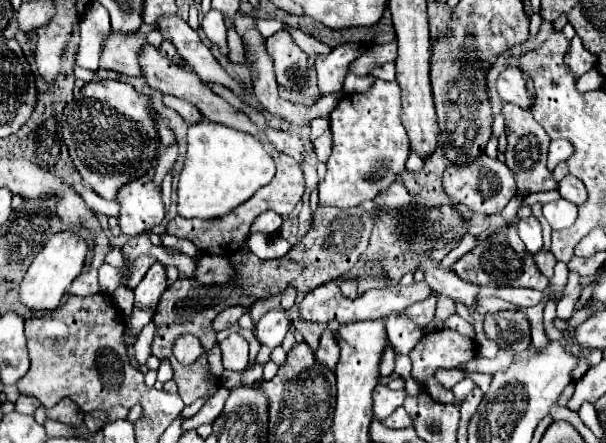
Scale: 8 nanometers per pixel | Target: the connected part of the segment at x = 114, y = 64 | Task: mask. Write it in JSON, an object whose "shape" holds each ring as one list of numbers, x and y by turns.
{"shape":[[110,34,108,40,104,42,100,68,114,70,124,76,144,76,138,62,144,46,146,46,144,34,136,34,132,38,116,38,116,34]]}

